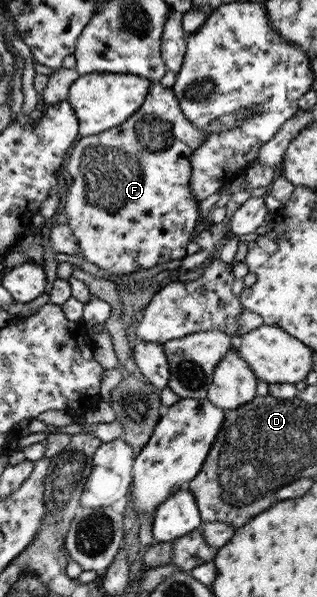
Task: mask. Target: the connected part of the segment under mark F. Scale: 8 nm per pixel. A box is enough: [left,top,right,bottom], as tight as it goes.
[61,80,209,273]

